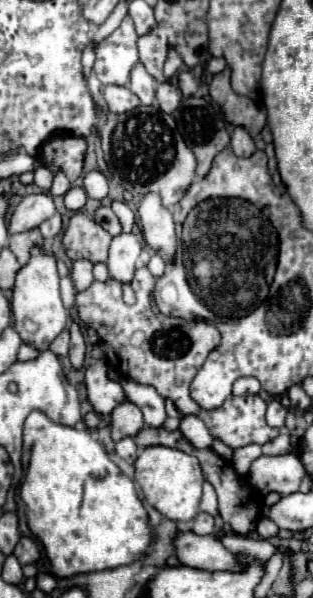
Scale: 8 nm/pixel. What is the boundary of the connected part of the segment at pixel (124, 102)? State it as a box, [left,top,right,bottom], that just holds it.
[103,86,141,114]

